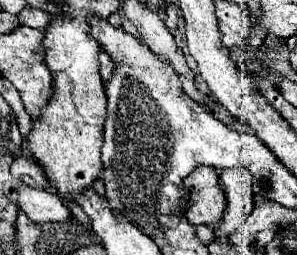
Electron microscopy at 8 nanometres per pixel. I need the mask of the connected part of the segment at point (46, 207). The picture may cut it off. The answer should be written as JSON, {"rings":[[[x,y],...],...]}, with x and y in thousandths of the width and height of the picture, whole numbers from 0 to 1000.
{"rings":[[[94,725],[54,733],[54,804],[88,851],[114,875],[162,875],[162,867],[229,867],[242,835],[236,820],[182,765],[148,741],[114,741]]]}

